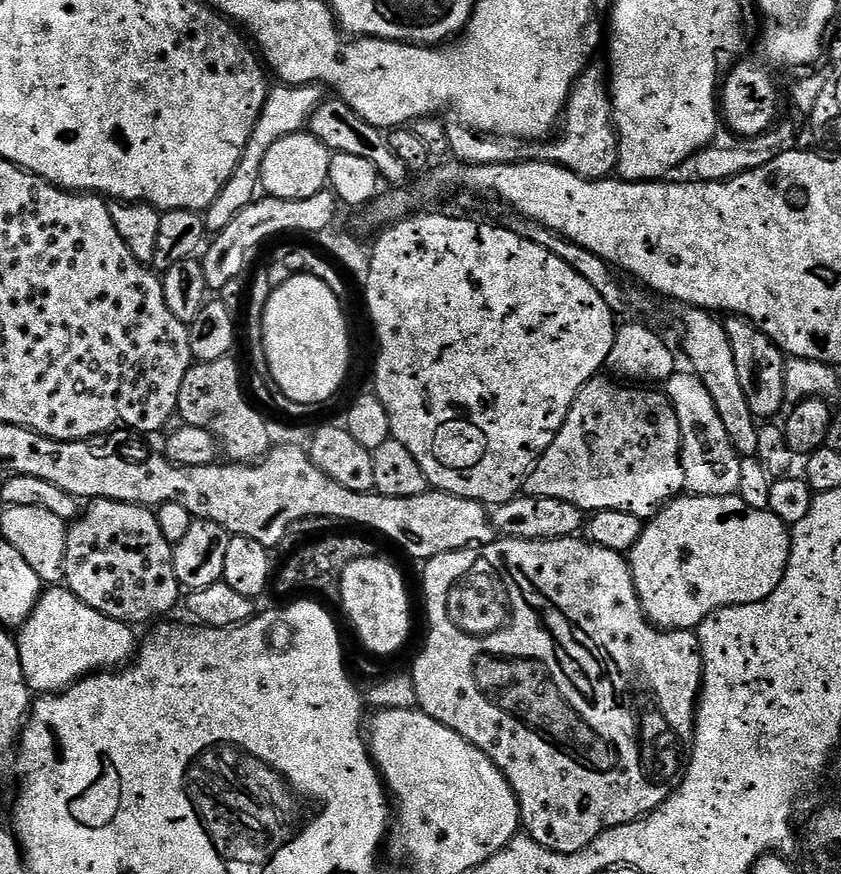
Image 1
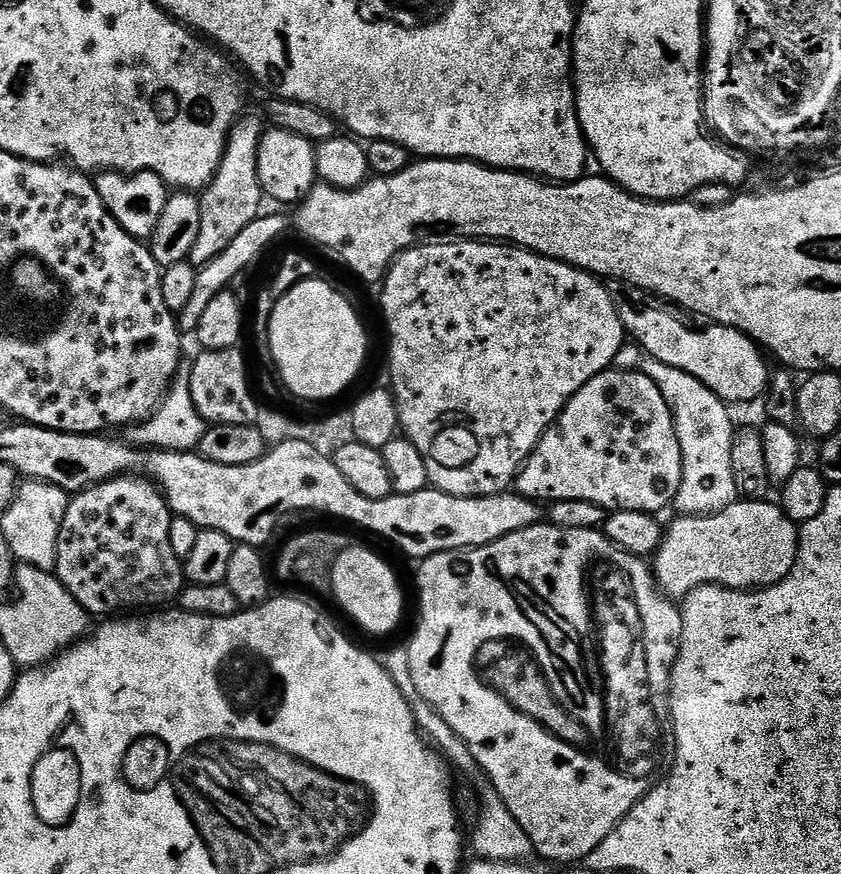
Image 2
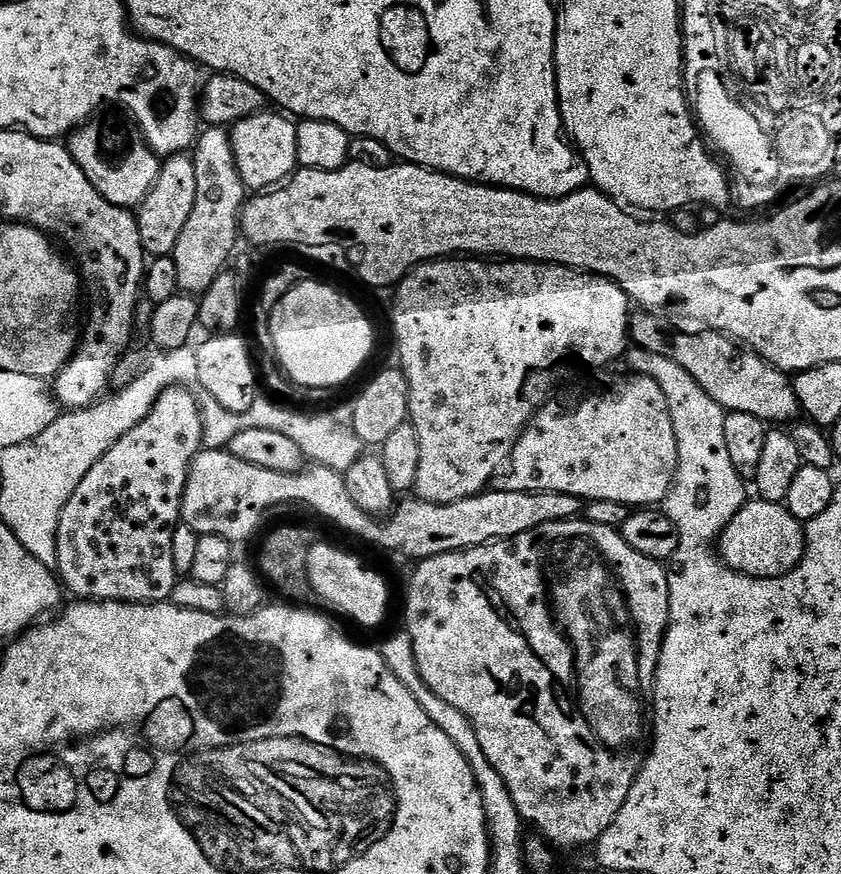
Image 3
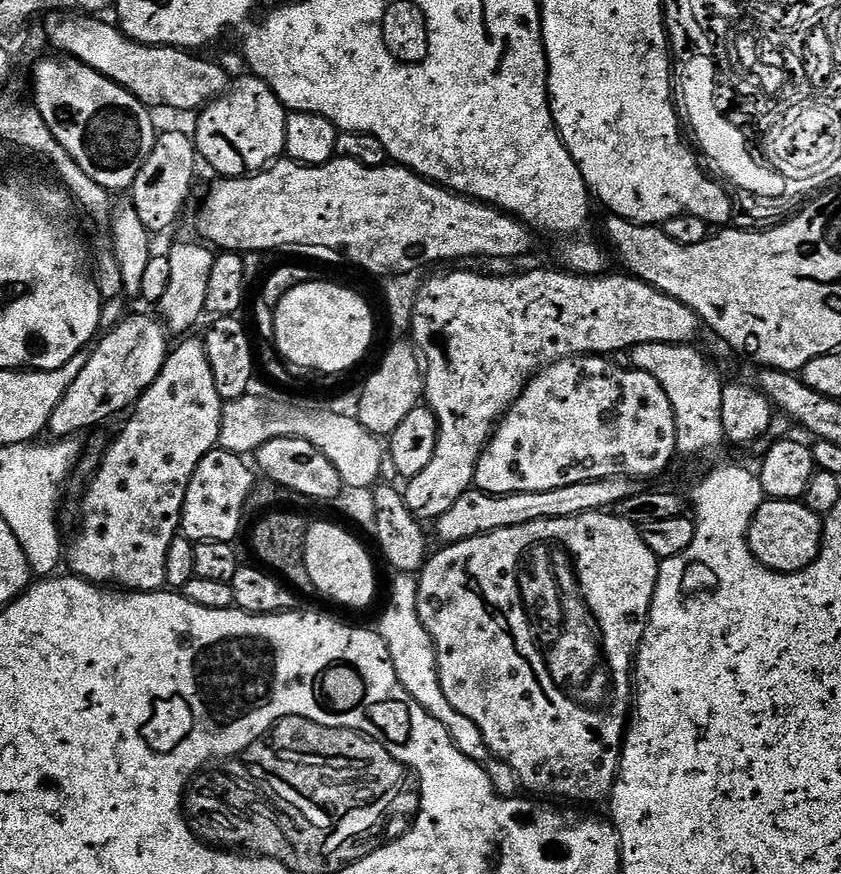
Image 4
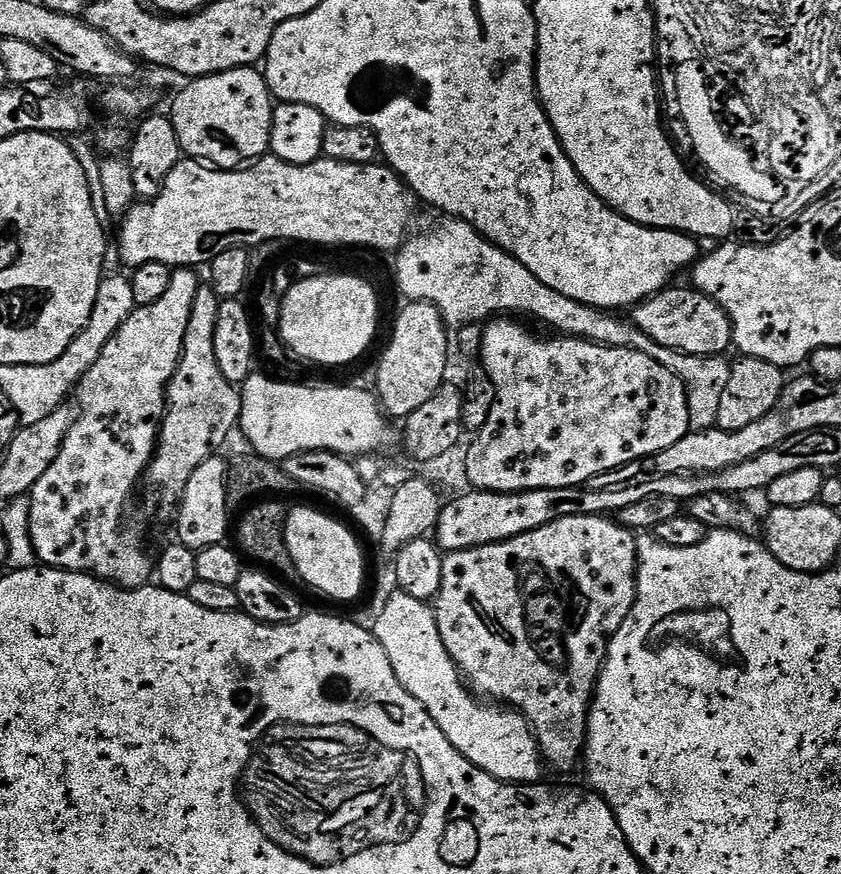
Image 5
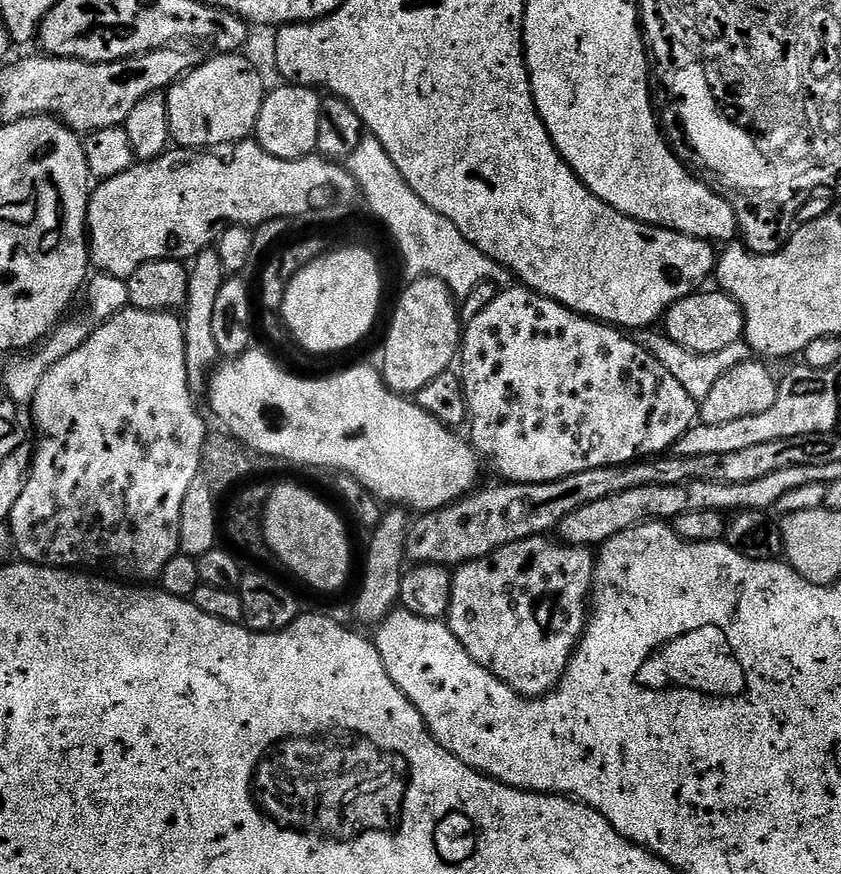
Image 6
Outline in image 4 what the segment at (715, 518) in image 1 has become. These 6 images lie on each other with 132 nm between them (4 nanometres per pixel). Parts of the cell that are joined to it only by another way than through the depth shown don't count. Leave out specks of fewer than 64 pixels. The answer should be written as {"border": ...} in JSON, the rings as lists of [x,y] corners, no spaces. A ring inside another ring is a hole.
{"border":[[[765,499],[763,503],[757,507],[756,513],[752,515],[752,523],[746,528],[748,549],[757,562],[769,568],[772,573],[789,574],[798,573],[813,564],[824,540],[821,517],[798,500]]]}

